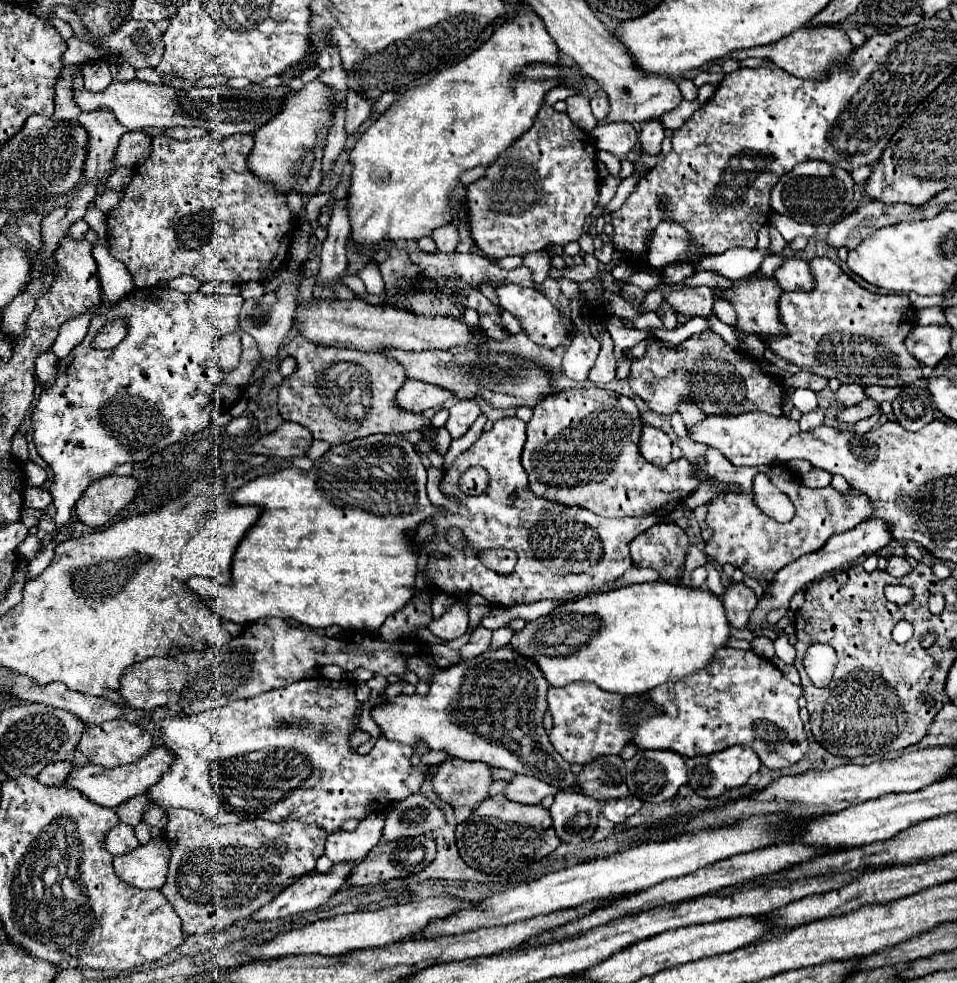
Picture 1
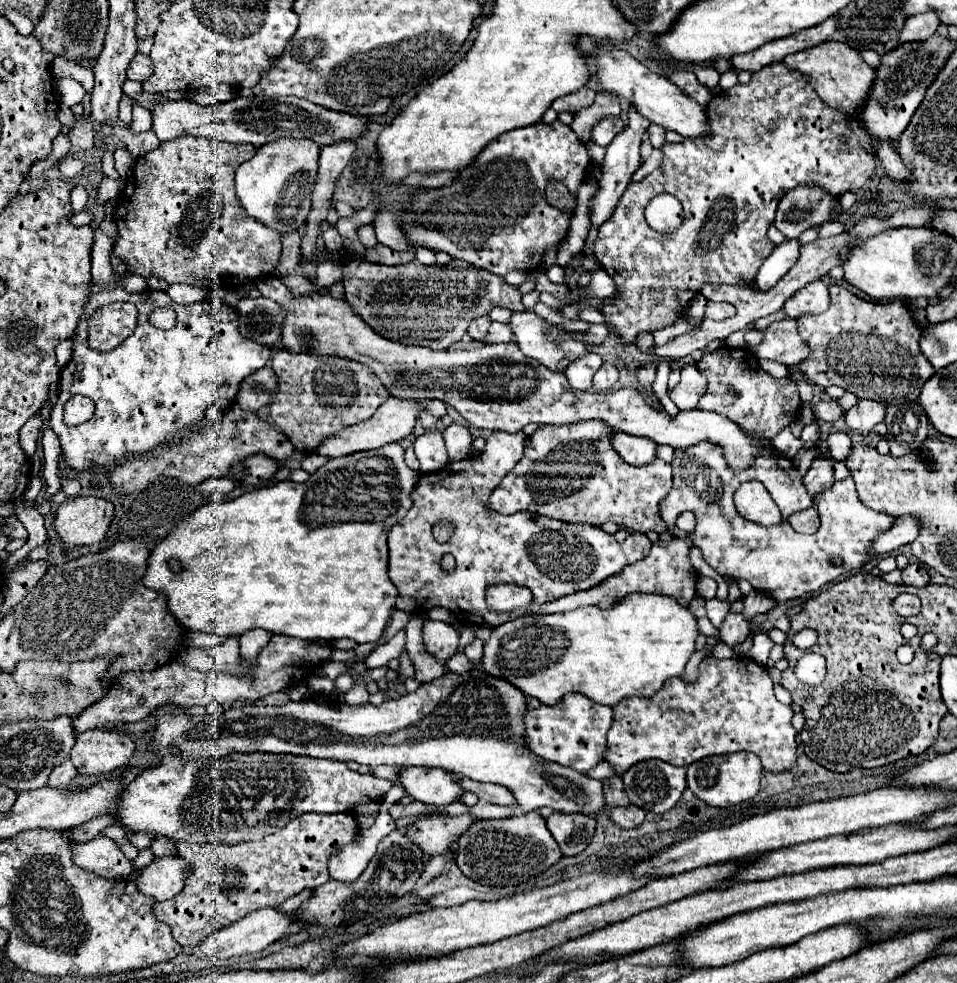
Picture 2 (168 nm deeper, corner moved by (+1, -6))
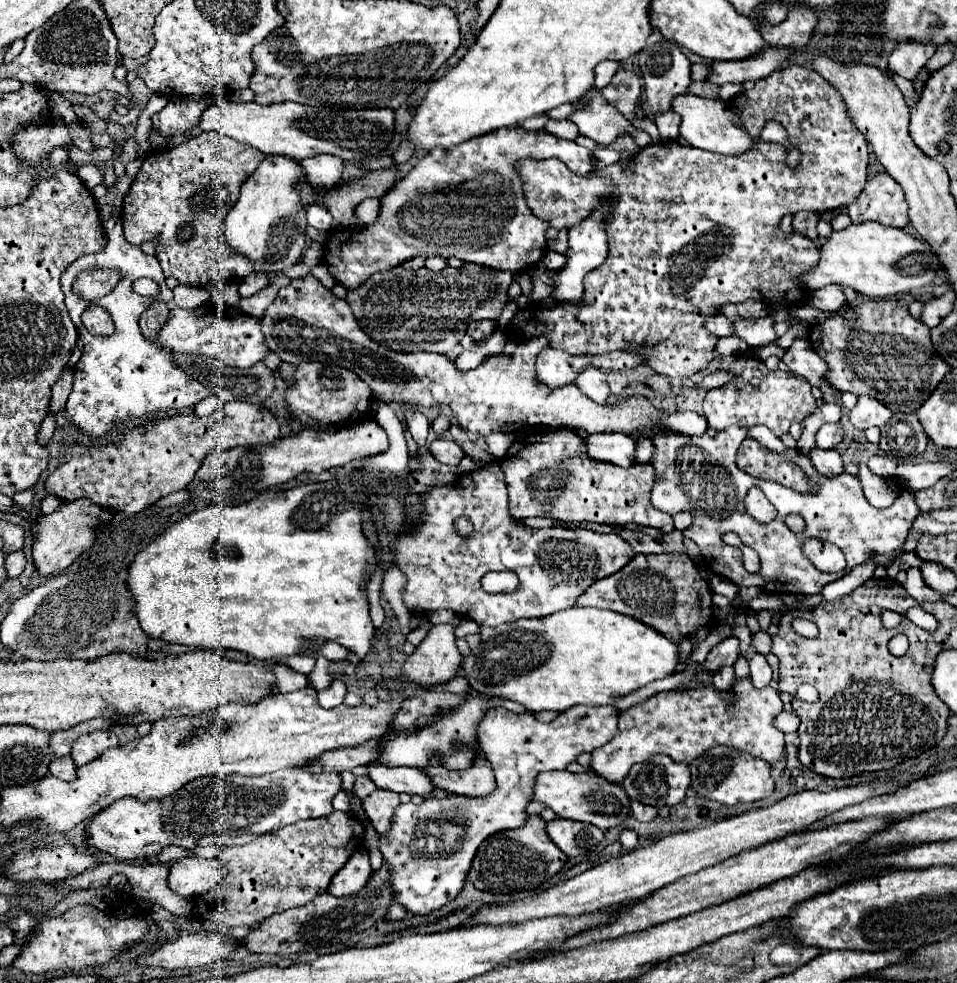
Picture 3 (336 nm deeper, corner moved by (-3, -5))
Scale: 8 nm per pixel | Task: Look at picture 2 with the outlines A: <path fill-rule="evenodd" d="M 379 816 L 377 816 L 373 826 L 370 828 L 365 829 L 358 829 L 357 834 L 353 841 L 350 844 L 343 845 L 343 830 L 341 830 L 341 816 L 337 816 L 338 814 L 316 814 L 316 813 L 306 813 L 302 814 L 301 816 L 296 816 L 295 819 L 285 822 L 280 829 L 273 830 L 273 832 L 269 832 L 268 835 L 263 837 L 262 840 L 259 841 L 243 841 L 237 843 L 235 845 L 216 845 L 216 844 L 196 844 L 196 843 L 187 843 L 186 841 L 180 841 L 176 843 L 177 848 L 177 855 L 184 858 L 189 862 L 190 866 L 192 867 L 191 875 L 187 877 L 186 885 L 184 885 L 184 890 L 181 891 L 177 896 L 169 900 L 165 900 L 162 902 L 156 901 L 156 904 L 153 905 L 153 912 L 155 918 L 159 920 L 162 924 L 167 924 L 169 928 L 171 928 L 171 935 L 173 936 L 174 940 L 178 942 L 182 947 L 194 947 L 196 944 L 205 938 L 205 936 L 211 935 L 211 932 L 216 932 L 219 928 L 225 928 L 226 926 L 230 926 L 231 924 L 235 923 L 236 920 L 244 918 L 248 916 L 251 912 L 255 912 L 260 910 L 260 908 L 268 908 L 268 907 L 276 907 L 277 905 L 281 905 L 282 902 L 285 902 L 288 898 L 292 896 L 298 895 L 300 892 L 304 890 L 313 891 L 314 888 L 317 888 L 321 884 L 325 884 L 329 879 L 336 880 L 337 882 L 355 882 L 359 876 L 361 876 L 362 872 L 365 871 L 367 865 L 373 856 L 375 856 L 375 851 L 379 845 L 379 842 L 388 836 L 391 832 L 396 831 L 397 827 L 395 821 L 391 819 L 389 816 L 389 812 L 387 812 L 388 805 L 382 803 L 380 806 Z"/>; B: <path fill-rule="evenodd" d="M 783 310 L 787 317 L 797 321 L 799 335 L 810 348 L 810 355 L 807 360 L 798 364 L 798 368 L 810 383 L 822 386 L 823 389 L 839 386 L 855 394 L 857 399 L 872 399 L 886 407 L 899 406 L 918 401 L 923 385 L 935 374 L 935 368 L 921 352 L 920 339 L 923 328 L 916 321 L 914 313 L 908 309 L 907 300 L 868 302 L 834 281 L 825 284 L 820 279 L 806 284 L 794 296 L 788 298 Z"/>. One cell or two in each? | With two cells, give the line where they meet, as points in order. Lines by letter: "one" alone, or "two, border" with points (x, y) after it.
A: two, border (342, 847), (336, 850), (328, 859), (327, 870), (330, 878)
B: two, border (829, 284), (827, 286), (829, 293), (828, 307), (820, 313), (805, 314), (797, 321)

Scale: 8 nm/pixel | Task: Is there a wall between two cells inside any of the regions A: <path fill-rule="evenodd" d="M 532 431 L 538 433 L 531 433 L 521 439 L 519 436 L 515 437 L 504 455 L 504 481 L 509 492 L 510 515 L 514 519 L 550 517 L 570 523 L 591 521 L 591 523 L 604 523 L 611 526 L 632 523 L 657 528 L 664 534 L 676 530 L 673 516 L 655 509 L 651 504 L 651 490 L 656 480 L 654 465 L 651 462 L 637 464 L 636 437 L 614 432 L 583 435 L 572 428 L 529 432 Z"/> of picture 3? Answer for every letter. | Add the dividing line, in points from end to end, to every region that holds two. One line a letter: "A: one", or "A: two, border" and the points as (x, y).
A: two, border (585, 435), (586, 452), (592, 458), (610, 461), (624, 467), (636, 464)

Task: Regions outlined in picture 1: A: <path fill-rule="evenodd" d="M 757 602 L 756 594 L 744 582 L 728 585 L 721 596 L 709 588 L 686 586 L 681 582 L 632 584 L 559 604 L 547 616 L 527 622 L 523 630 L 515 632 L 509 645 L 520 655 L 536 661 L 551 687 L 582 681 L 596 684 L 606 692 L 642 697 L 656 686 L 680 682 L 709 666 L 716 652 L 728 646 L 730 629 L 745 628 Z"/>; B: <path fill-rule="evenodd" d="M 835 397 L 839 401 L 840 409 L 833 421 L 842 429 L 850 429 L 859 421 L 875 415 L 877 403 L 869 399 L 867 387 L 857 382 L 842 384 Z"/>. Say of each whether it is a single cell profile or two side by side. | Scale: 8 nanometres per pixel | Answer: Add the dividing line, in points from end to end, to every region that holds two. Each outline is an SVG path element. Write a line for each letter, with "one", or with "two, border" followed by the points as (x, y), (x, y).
A: two, border (721, 596), (727, 620), (732, 626)
B: two, border (868, 399), (864, 398), (859, 403), (845, 405), (840, 408)

